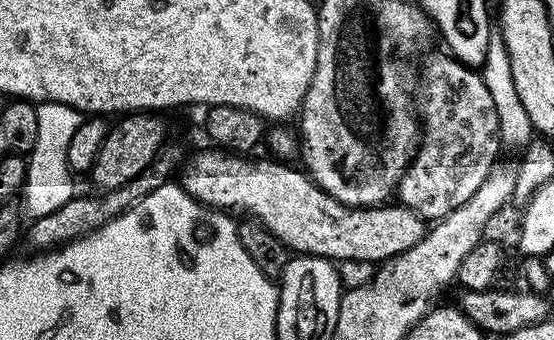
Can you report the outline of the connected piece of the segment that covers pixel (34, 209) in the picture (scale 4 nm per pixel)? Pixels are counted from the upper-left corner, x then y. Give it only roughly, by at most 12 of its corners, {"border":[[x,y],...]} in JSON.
{"border":[[70,105],[38,108],[23,213],[36,219],[75,196],[67,143],[82,123]]}

